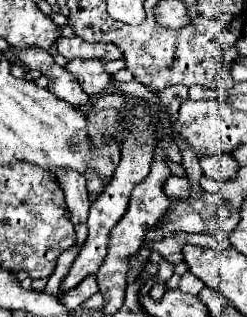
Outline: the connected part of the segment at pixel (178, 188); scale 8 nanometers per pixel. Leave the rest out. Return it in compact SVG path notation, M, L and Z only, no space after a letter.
M167 177L165 183L163 183L163 193L169 197L169 199L181 199L181 197L187 197L191 193L191 187L189 187L189 179L187 177Z

